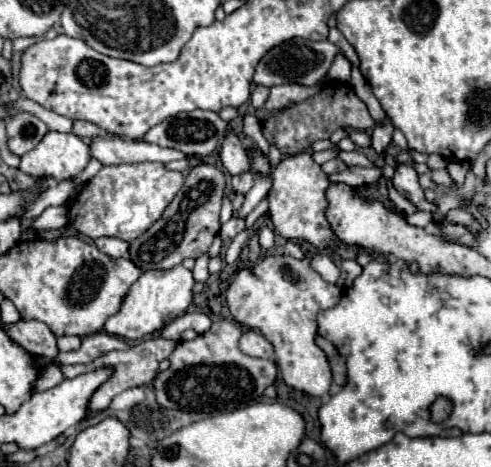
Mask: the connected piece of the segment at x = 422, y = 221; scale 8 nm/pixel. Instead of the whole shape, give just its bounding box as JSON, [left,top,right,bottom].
[406,211,432,227]

